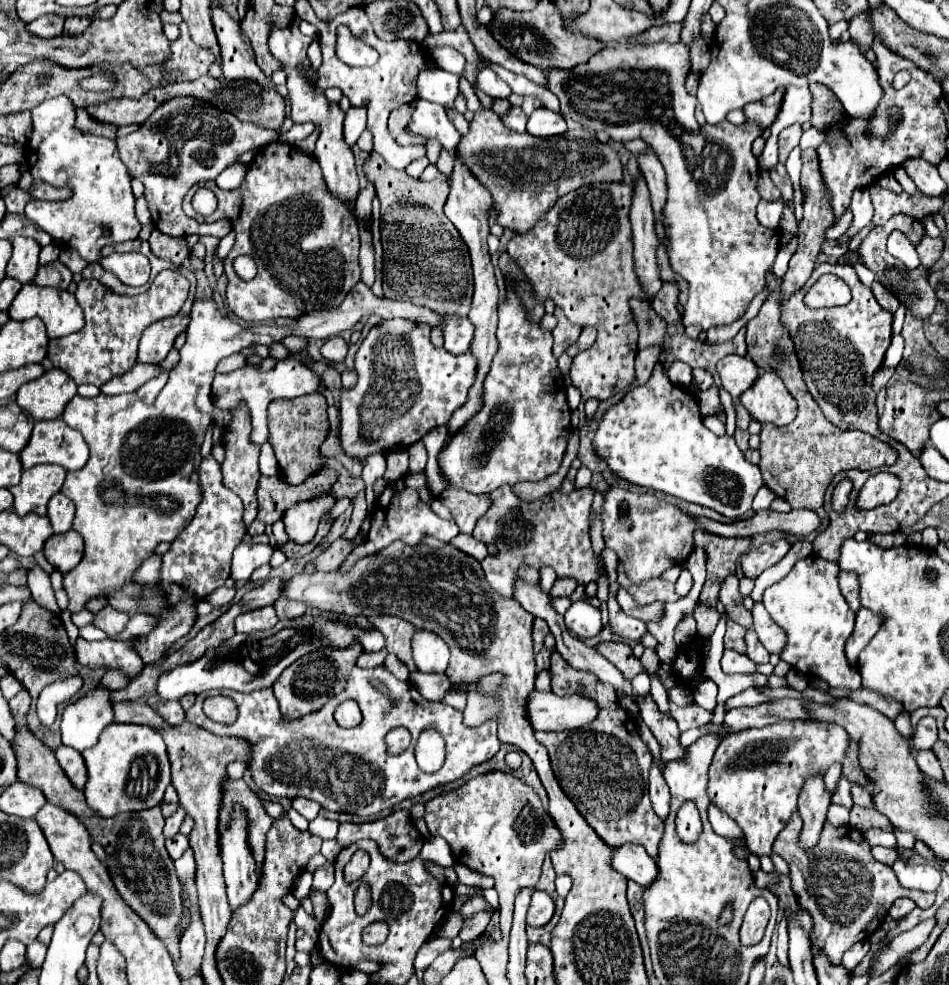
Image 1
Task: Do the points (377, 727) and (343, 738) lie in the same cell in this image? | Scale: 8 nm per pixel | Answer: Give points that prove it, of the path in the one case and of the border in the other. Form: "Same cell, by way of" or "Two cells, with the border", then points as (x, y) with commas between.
Same cell, by way of (360, 740)

